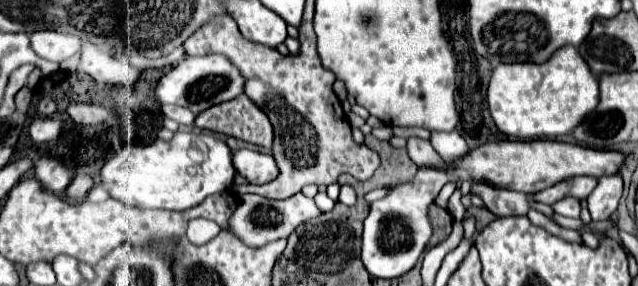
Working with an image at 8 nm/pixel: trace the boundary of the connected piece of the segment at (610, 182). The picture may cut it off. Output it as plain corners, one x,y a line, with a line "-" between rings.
618,173
610,177
600,177
598,187
588,197
588,211
592,215
592,221
610,219
610,215
618,207
620,197
622,197
622,177

